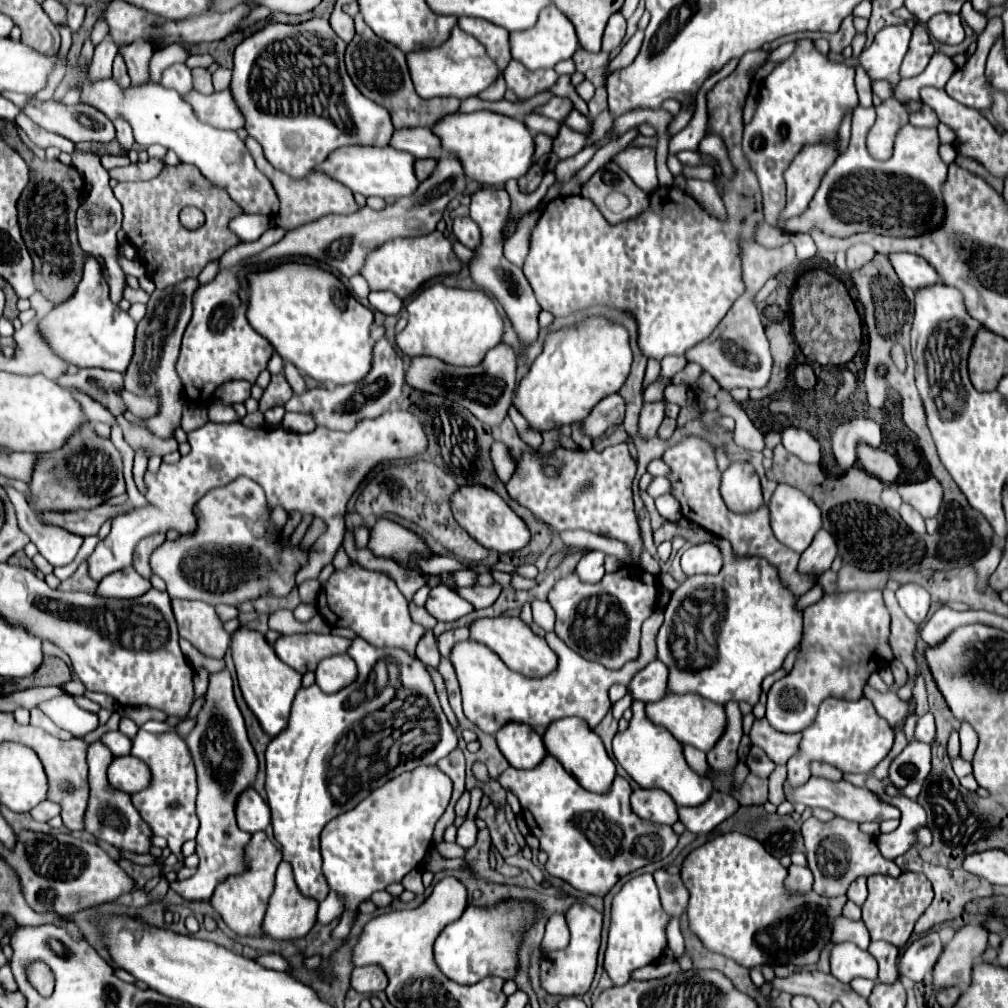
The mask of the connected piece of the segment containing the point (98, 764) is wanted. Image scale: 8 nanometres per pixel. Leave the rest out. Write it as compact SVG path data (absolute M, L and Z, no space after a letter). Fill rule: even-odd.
M96 741L88 747L90 803L88 803L88 813L86 813L86 831L92 833L94 837L114 845L116 849L124 849L124 851L132 851L132 853L148 853L152 831L144 825L140 813L136 811L136 807L130 801L130 795L110 787L110 783L106 779L106 769L112 759L114 759L114 755L100 741Z

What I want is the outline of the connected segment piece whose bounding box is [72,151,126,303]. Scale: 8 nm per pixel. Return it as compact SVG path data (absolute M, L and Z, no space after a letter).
M76 151L76 157L72 157L72 165L86 177L86 181L92 185L92 191L88 195L88 199L80 205L78 215L76 215L76 225L78 225L78 241L80 247L94 255L104 269L104 277L110 285L110 299L114 303L118 303L122 299L122 293L126 289L126 275L118 263L118 241L116 241L116 233L120 229L122 223L122 207L118 203L118 199L114 197L108 181L110 175L108 171L100 165L100 159L92 153L84 153L84 151Z

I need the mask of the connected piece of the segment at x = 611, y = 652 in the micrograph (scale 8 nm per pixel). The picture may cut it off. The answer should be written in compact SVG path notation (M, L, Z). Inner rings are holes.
M622 565L614 573L606 573L602 581L598 583L584 583L572 571L570 575L556 581L556 585L550 589L548 603L556 611L556 635L576 653L580 653L588 661L602 663L608 669L620 669L624 663L638 659L640 655L640 627L642 623L656 611L658 605L658 593L660 583L656 577L652 577L648 571L636 565Z

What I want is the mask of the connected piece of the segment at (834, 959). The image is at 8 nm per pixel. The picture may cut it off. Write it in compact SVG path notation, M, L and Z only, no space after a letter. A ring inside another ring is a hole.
M838 943L832 947L830 971L838 981L848 985L856 977L876 979L878 963L868 951L862 951L852 943Z

